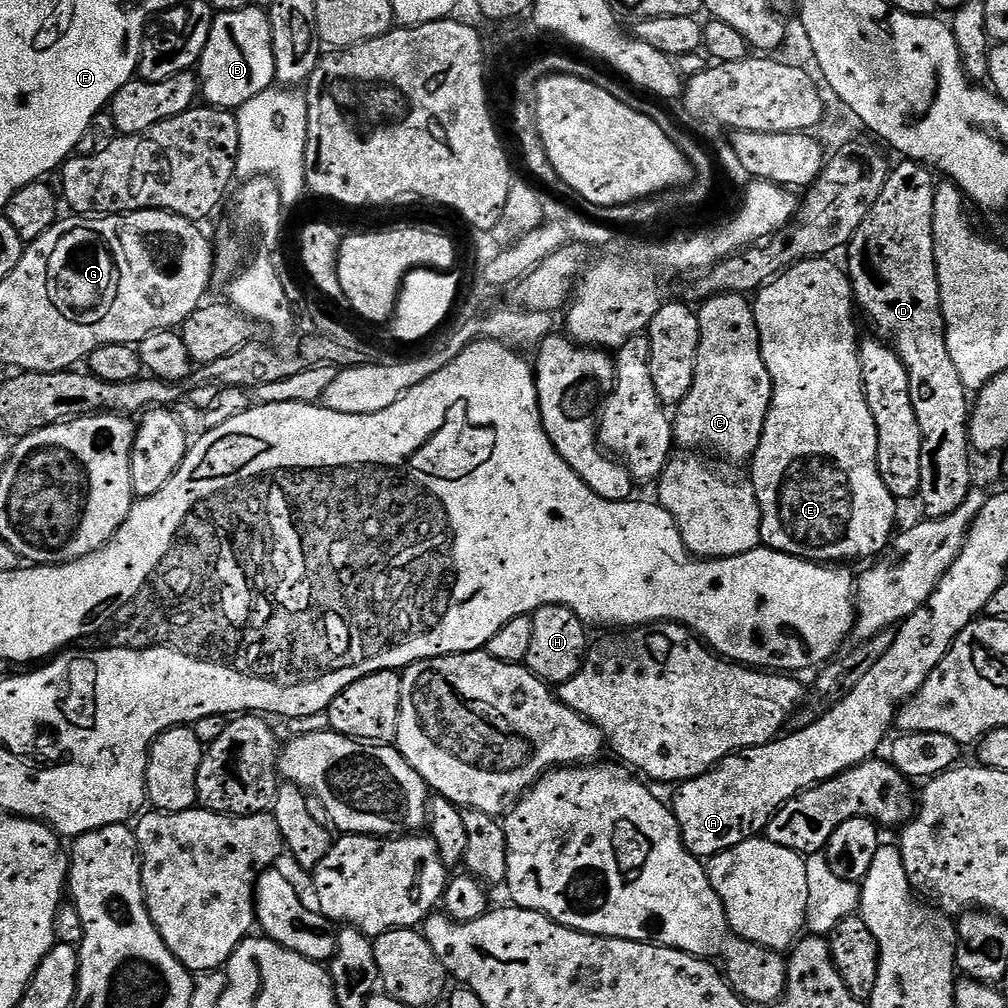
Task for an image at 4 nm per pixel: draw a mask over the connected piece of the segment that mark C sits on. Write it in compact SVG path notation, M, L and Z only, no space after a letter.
M723 292L703 301L699 309L700 345L698 358L694 366L694 386L690 386L690 394L678 405L672 421L672 435L675 443L684 450L704 450L709 448L728 460L751 461L758 450L758 442L762 438L762 430L766 426L766 414L772 401L772 383L766 370L766 362L762 362L760 339L756 329L756 319L752 313L752 304L743 295Z

